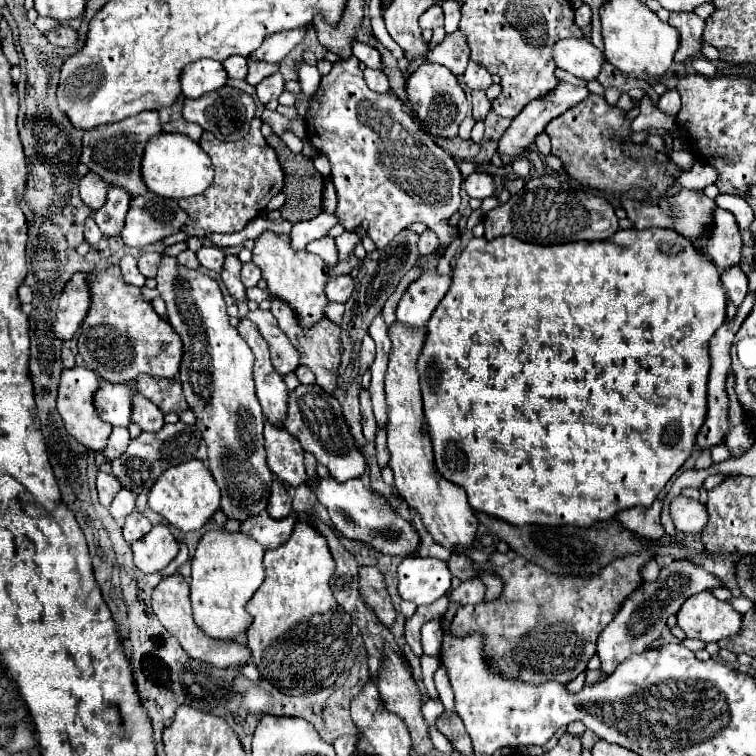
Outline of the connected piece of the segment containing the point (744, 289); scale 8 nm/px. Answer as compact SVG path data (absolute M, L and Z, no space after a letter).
M734 265L726 273L722 273L720 281L726 289L726 297L738 307L748 293L748 279L746 279L744 271L740 269L740 265Z

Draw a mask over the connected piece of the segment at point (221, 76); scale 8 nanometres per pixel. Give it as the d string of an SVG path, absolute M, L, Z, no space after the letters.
M200 59L196 63L190 63L184 71L182 71L182 93L186 97L198 99L204 93L222 89L228 81L226 69L222 67L222 63L212 61L212 59Z

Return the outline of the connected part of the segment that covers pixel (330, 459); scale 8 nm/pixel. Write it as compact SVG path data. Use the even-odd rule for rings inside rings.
M300 385L294 391L290 391L288 419L284 421L284 427L302 443L306 451L310 451L318 459L318 463L328 467L334 479L348 481L358 479L366 473L368 467L364 453L360 451L356 439L350 433L350 427L342 413L342 405L318 385Z

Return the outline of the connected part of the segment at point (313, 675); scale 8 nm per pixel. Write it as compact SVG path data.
M298 521L284 545L268 549L264 553L264 571L266 579L262 587L246 603L246 611L254 617L254 623L246 631L248 647L252 651L252 663L258 667L262 677L284 695L306 695L330 689L336 677L344 671L352 649L352 619L348 613L342 611L332 595L330 579L334 575L334 559L328 551L326 539L306 521Z

